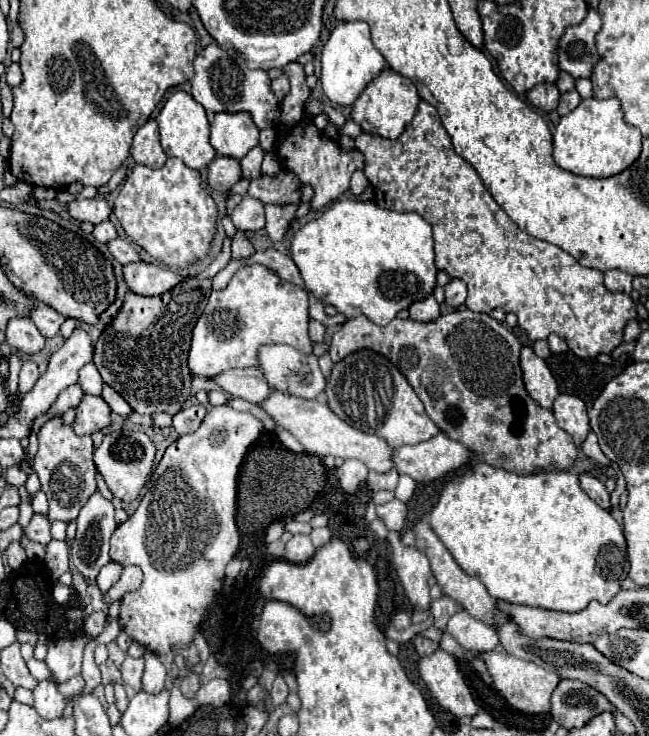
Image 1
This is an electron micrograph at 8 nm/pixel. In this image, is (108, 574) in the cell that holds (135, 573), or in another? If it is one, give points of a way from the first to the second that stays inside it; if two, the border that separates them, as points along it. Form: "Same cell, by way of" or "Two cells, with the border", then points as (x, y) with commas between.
Two cells, with the border (103, 593), (107, 592), (120, 579), (123, 567)

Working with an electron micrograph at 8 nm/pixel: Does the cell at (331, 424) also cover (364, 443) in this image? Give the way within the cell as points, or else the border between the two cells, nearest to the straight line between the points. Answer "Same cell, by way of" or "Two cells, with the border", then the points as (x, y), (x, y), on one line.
Same cell, by way of (348, 433)

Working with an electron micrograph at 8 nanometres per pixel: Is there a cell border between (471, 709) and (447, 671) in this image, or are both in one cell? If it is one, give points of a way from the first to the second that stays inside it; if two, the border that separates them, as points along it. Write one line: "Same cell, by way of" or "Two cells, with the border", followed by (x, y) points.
Same cell, by way of (463, 689)

